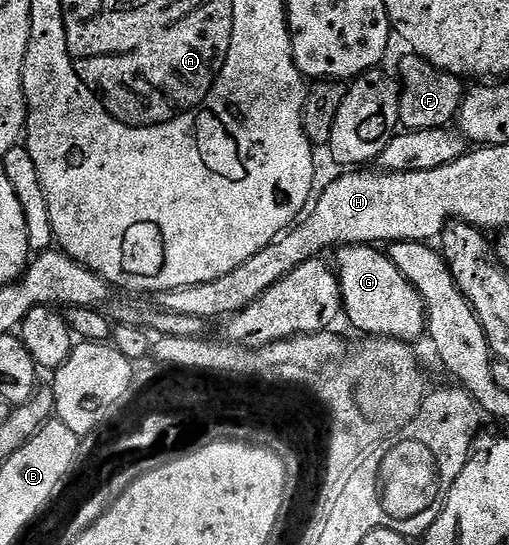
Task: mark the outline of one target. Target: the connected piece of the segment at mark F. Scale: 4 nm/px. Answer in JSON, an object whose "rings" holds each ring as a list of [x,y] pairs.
{"rings":[[[407,52],[399,62],[399,126],[409,130],[442,130],[450,127],[459,115],[465,93],[464,79],[450,74],[425,60],[420,54]]]}

